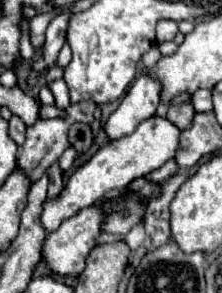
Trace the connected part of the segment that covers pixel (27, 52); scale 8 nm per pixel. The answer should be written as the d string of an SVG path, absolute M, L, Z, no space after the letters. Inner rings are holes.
M23 21L23 37L21 37L21 57L25 59L25 61L31 61L33 59L33 55L35 55L35 49L31 47L31 43L29 43L29 31L27 31L27 27L29 27L29 21Z

